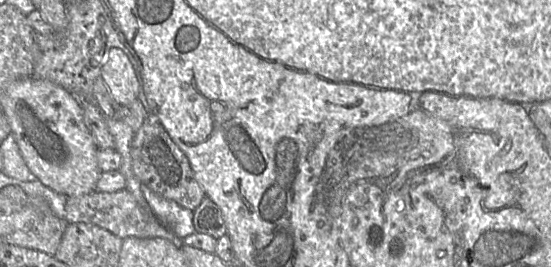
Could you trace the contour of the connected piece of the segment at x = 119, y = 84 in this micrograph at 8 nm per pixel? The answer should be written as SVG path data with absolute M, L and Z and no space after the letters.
M109 50L101 69L101 78L119 105L128 105L138 100L139 82L122 50Z

